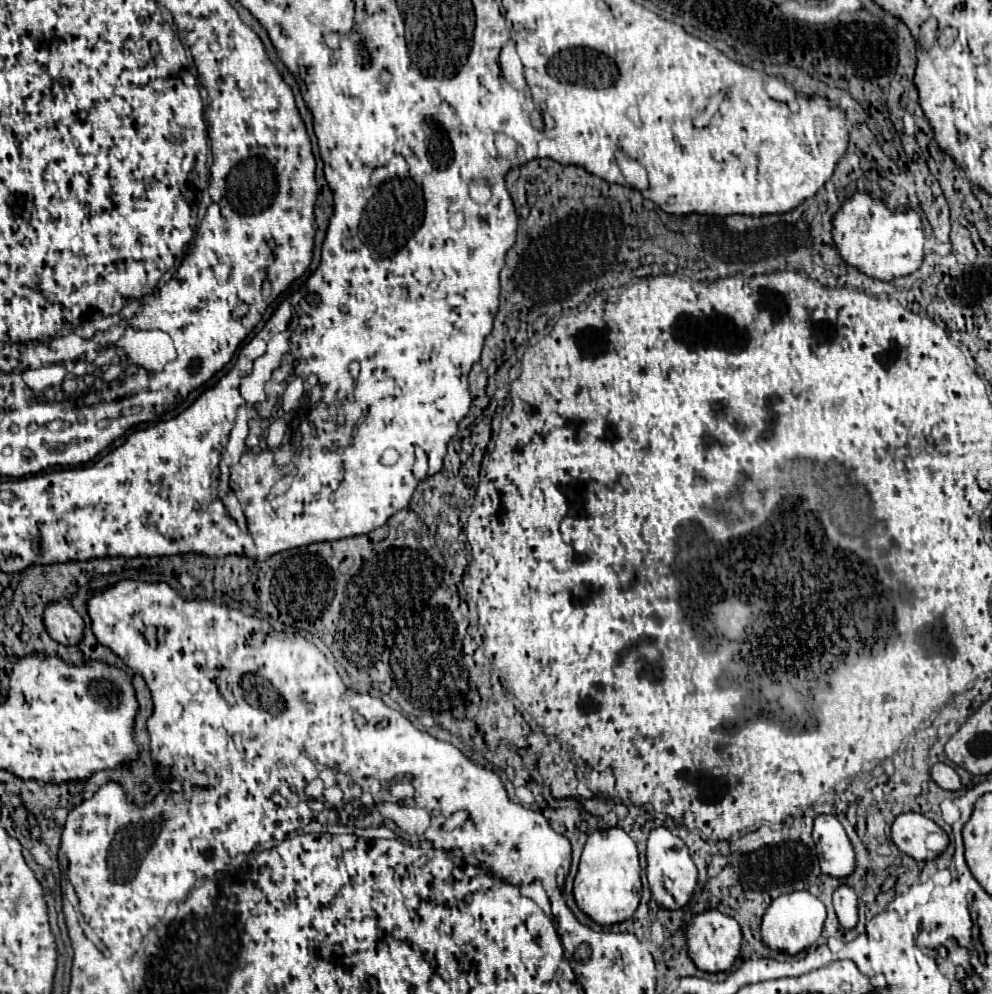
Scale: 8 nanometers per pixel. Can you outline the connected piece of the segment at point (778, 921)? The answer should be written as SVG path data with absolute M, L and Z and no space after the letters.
M793 891L789 895L777 897L765 911L761 923L761 939L767 947L781 953L799 953L811 947L819 937L825 923L825 905L809 891Z

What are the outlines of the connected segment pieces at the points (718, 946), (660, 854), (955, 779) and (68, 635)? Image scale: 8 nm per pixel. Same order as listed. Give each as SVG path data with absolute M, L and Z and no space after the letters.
M707 909L703 913L693 915L685 925L685 937L687 937L687 955L701 971L709 973L729 971L735 957L739 955L739 945L741 945L739 923L733 917L723 915L715 909Z
M655 827L647 841L647 879L653 899L667 909L679 909L687 905L697 885L697 869L689 857L687 845L675 837L667 827Z
M935 763L929 771L931 779L941 787L941 789L949 789L949 791L957 791L961 787L959 775L945 763Z
M49 603L43 611L43 623L47 633L63 645L73 645L83 637L83 619L71 603Z

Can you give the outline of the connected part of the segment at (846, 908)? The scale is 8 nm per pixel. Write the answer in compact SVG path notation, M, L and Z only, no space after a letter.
M839 885L833 893L833 907L839 917L839 923L845 929L853 929L857 925L857 895L851 887Z

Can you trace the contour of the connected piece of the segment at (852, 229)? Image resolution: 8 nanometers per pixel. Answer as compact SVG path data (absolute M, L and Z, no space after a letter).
M855 193L849 201L845 201L841 211L835 215L833 239L839 247L839 253L845 263L857 267L861 273L865 273L869 277L883 279L883 281L891 281L901 275L909 275L909 273L917 271L923 261L923 241L925 239L923 239L921 217L915 211L895 211L893 213L883 205L883 201L875 201L865 193Z

